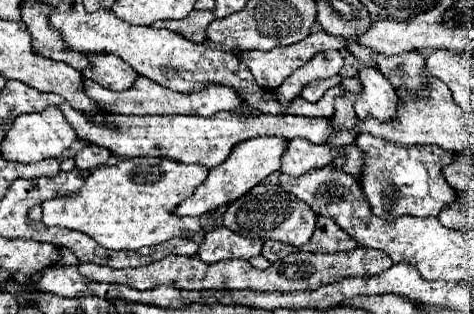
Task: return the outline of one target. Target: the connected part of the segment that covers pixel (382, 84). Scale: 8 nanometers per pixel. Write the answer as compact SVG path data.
M364 67L358 75L364 83L364 91L354 105L360 119L362 113L398 113L398 95L388 83L388 79L384 79L384 75L376 71L376 67Z

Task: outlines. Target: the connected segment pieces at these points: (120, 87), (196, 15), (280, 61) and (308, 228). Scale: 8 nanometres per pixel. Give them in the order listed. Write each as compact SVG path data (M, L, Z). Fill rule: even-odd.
M100 55L100 59L92 59L92 71L84 71L84 75L112 91L126 91L138 79L138 73L122 59L114 59L114 55Z
M194 9L190 15L186 15L180 21L156 21L152 24L152 27L172 29L174 33L178 33L178 35L194 41L194 43L204 43L206 41L206 29L214 19L216 19L214 11Z
M320 31L320 33L308 35L306 39L294 43L294 45L288 45L288 47L274 47L274 49L270 49L270 51L242 51L242 53L238 53L238 55L240 55L240 59L250 67L250 71L252 71L254 79L260 83L260 87L264 87L264 89L276 89L276 87L280 87L298 67L302 67L304 63L308 63L316 53L320 53L320 51L330 51L330 49L342 51L342 49L344 49L344 39Z
M260 183L256 185L244 199L238 199L236 203L228 205L224 213L224 227L228 227L234 233L240 233L244 237L252 239L276 239L288 245L302 247L310 241L316 225L314 211L288 191L284 191L280 185Z

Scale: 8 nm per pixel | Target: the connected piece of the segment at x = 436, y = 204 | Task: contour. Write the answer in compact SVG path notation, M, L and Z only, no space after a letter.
M362 133L356 139L356 145L364 151L364 175L362 191L370 203L370 209L376 217L384 221L394 221L402 215L416 217L438 217L438 213L456 201L456 191L448 187L442 169L452 163L454 153L434 145L418 147L400 147L388 139L372 137Z

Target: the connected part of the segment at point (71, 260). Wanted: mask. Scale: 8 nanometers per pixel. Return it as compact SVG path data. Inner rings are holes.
M58 247L60 249L60 259L52 265L52 267L62 267L62 265L78 265L80 261L78 261L78 257L70 251L70 249L66 249L66 247Z

